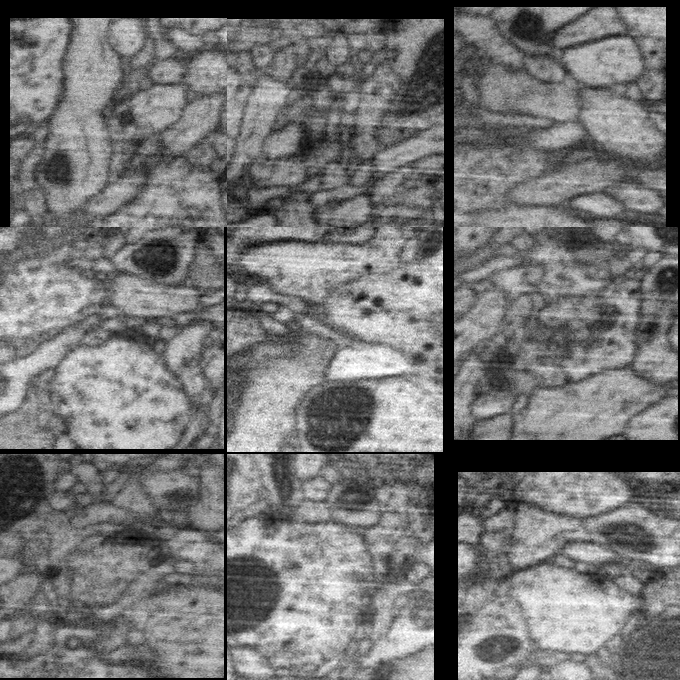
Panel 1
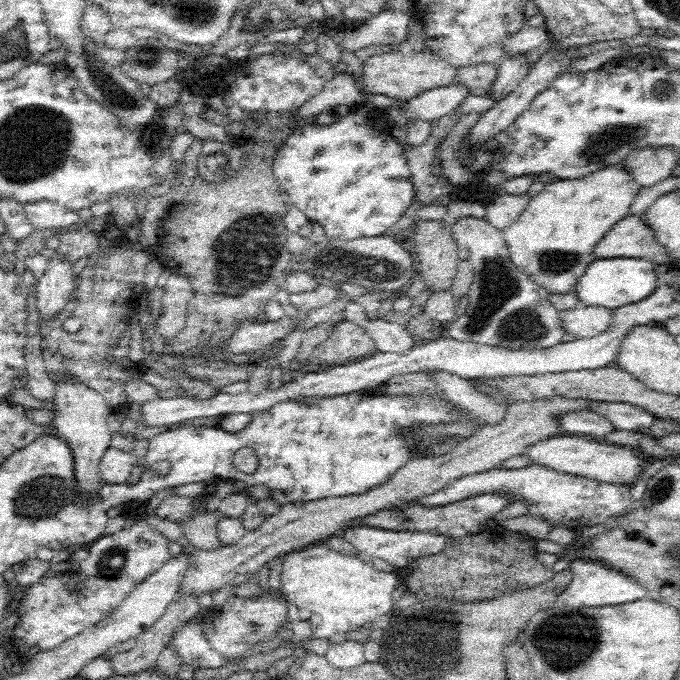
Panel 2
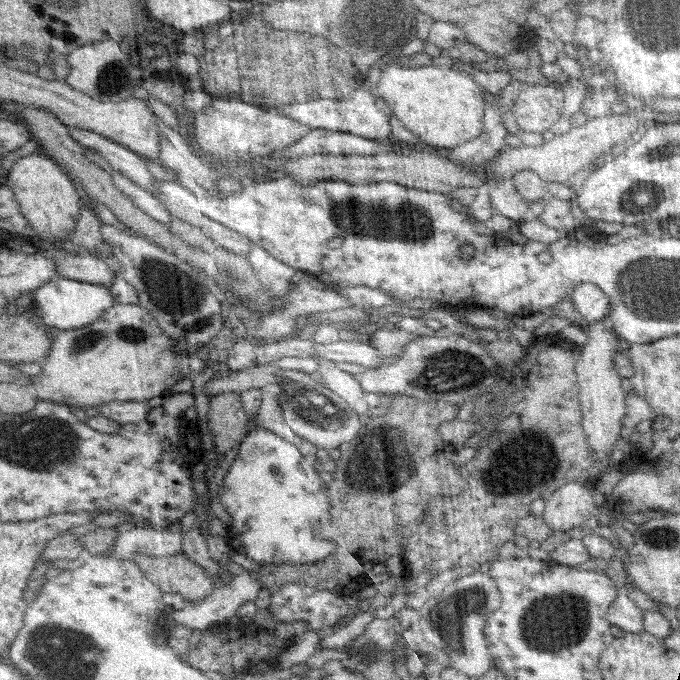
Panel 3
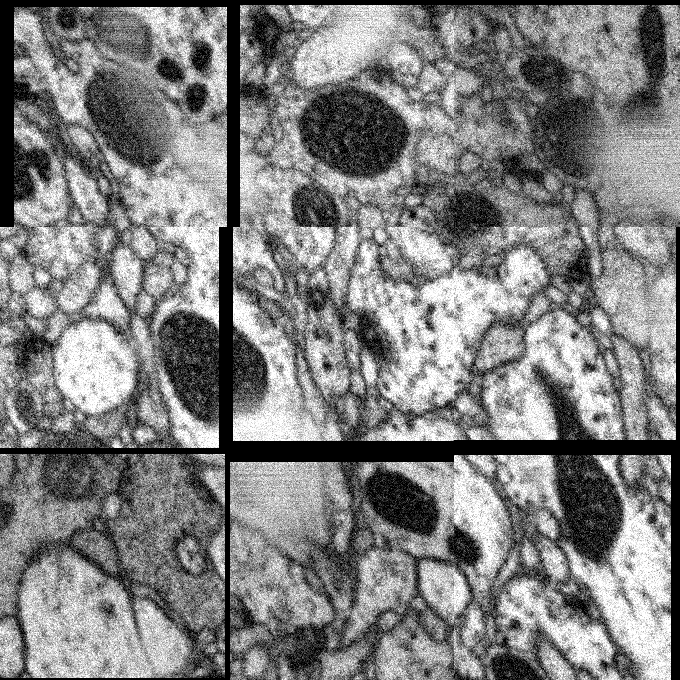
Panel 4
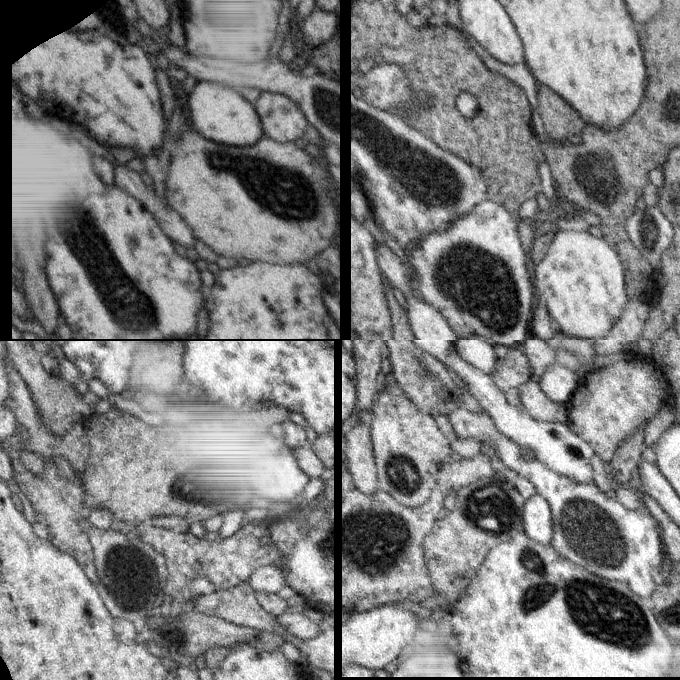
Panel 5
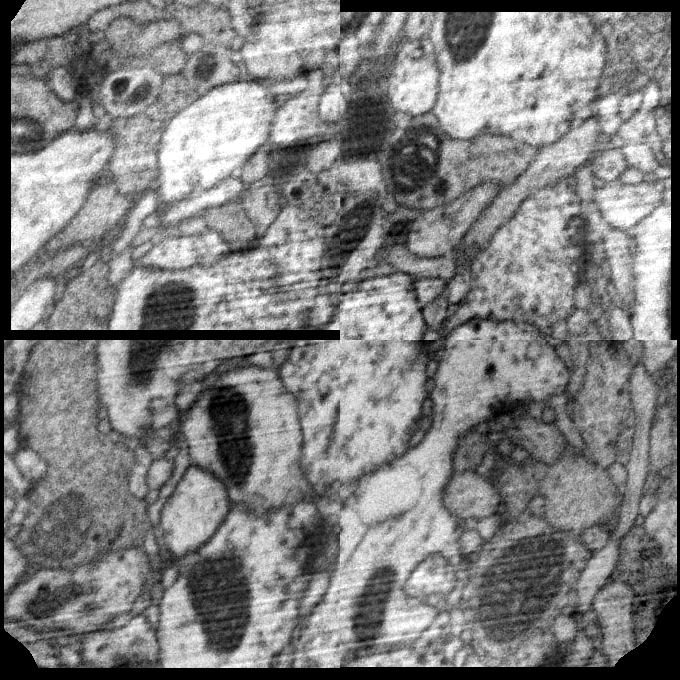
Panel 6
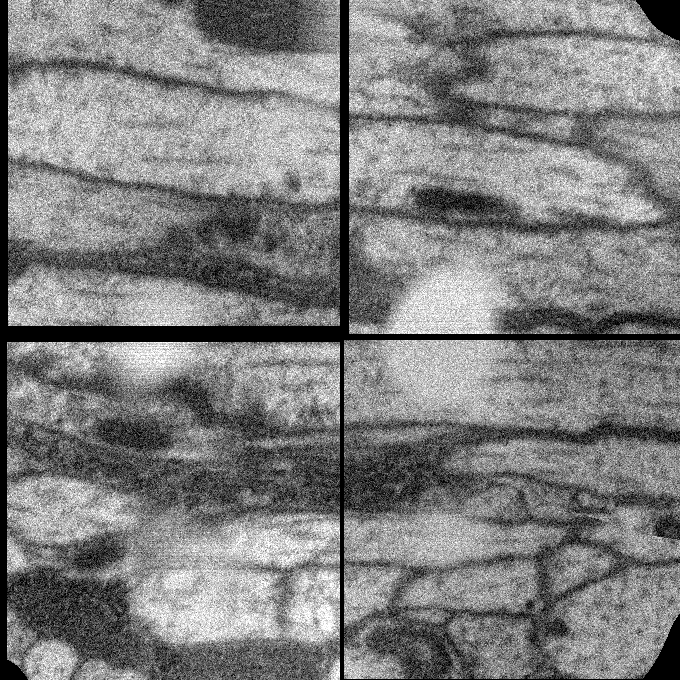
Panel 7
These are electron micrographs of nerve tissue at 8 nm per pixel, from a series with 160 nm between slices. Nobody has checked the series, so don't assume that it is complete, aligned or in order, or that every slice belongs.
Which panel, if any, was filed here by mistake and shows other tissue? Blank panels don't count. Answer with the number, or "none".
7

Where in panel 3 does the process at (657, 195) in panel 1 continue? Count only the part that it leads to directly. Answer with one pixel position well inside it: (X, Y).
(147, 203)

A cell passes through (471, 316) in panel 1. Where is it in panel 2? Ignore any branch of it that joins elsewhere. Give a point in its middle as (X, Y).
(510, 73)

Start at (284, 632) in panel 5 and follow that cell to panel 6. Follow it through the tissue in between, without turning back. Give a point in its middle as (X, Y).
(621, 206)

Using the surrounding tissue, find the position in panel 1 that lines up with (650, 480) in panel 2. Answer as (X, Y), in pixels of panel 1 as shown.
(413, 251)

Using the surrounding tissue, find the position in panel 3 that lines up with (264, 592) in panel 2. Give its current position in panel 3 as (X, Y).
(497, 122)

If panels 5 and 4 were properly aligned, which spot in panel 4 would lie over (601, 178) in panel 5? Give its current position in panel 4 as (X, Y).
(69, 466)

